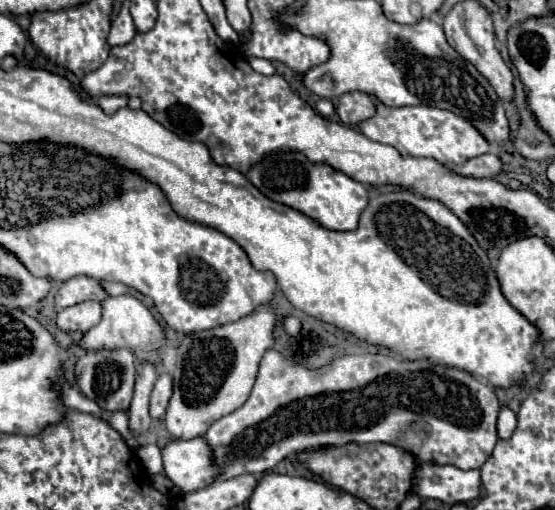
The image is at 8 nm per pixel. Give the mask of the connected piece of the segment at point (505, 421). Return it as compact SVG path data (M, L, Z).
M503 406L503 408L499 410L497 418L498 437L503 440L509 439L513 434L513 430L515 430L515 426L517 426L517 416L515 416L515 412L513 412L509 406Z

